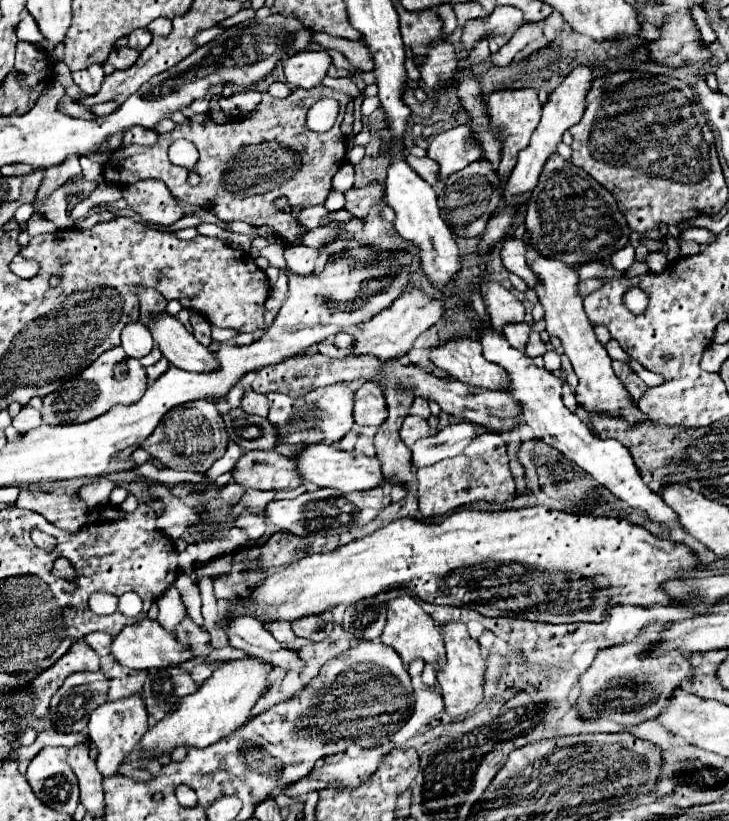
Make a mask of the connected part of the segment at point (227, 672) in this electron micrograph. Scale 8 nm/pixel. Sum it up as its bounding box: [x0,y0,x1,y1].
[142,658,274,760]

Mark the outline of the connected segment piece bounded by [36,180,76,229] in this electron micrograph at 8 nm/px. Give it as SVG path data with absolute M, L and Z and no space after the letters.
M74 180L66 182L56 192L52 192L48 198L44 198L38 204L38 208L36 208L36 212L42 218L46 218L46 220L50 220L50 222L56 224L58 229L70 228L73 224L68 213L67 198L70 196L70 190L72 190L74 184L76 184Z

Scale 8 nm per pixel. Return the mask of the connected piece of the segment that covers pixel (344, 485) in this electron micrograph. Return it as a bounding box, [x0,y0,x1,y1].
[296,444,386,494]

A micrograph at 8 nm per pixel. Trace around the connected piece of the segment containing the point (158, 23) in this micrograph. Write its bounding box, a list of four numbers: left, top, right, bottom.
[148,18,172,36]

